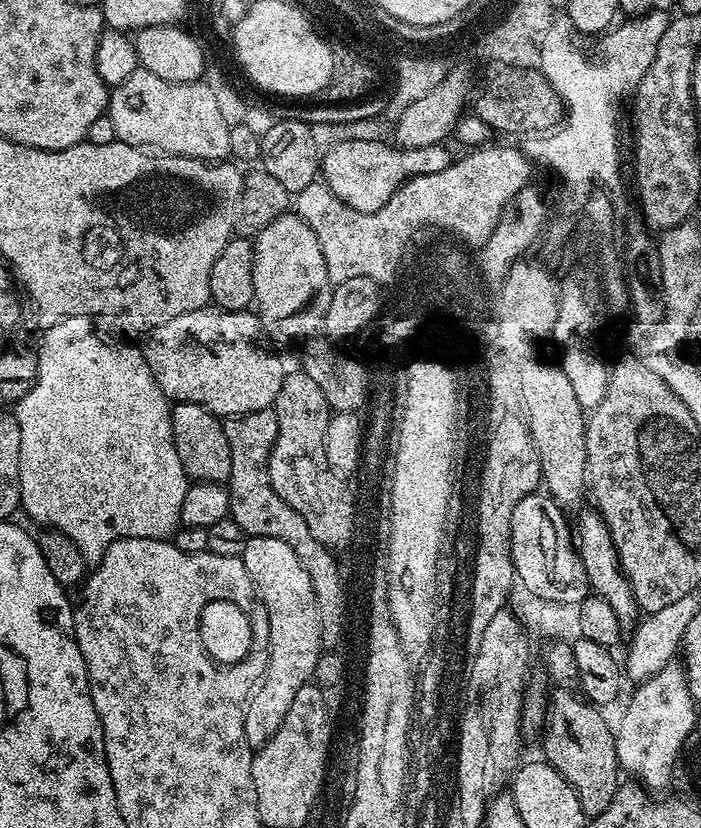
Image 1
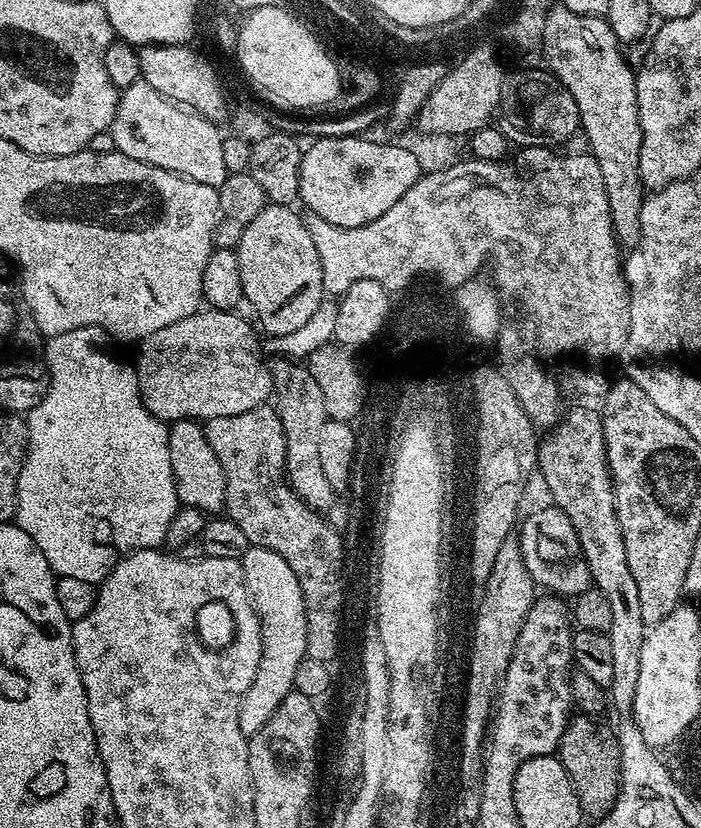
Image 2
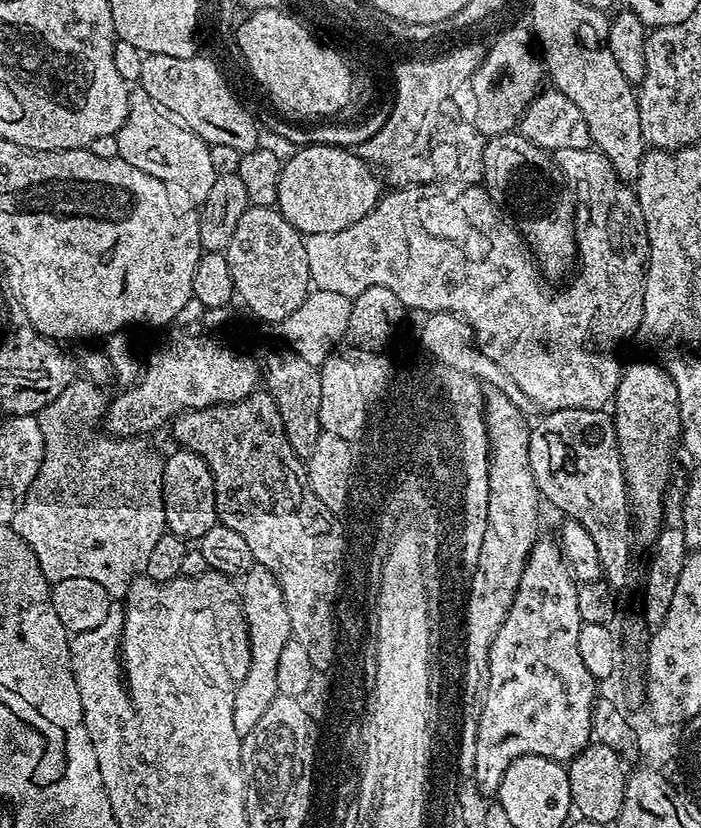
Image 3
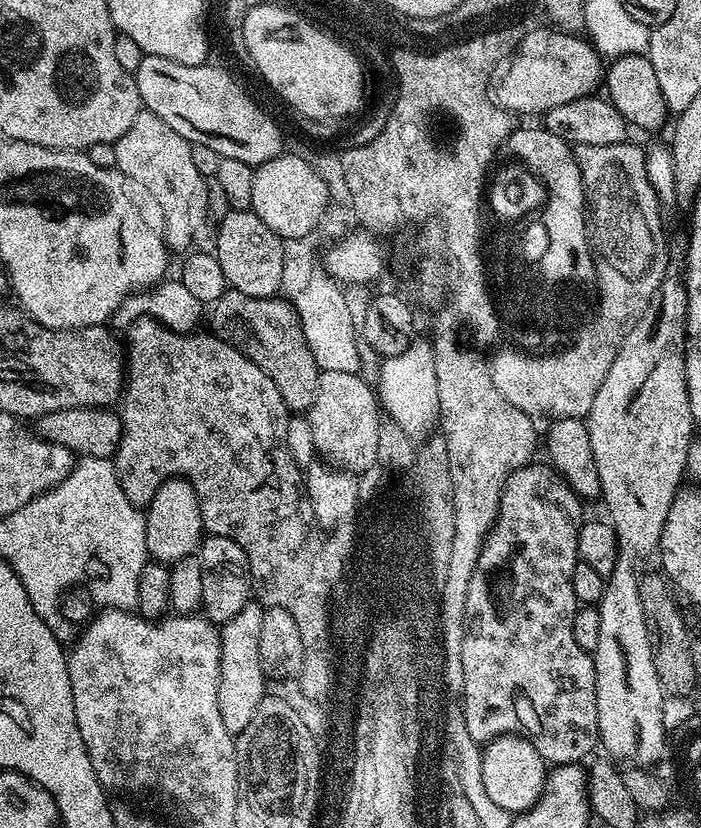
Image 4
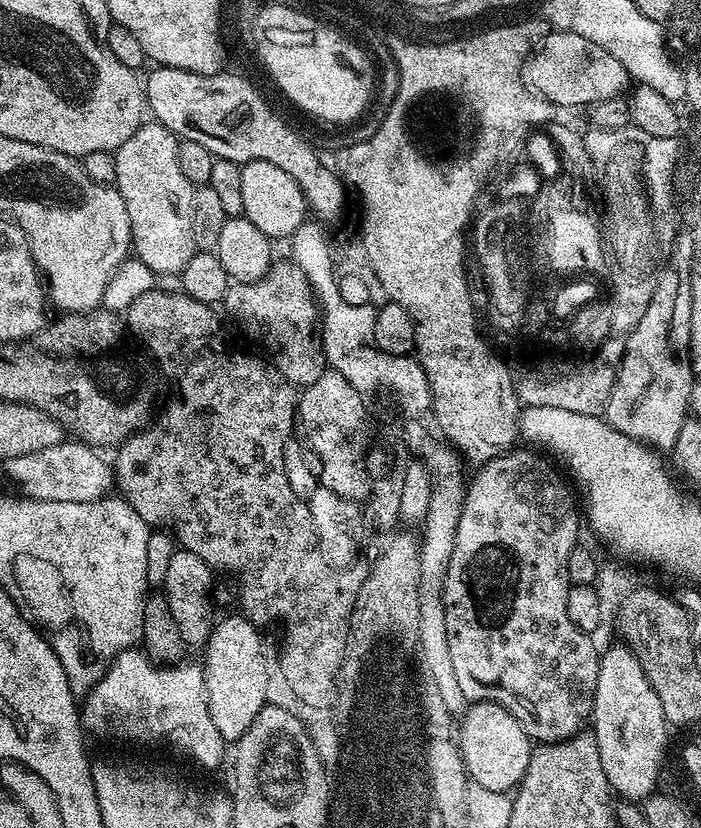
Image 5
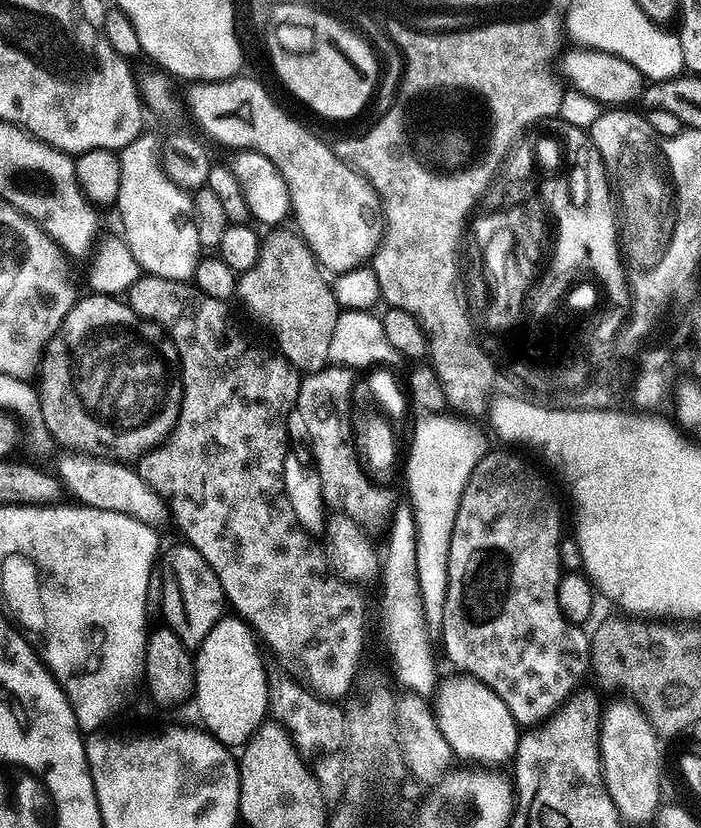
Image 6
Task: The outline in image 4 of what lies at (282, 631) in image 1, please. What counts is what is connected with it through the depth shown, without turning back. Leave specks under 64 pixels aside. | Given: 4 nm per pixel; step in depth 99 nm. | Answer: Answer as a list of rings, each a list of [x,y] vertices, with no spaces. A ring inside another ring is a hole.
[[[249,602],[242,606],[242,611],[230,618],[220,628],[220,681],[218,682],[218,710],[222,710],[222,723],[226,730],[238,734],[250,726],[250,718],[258,710],[258,702],[266,695],[266,677],[262,662],[258,658],[258,634],[262,634],[264,608],[259,603]]]

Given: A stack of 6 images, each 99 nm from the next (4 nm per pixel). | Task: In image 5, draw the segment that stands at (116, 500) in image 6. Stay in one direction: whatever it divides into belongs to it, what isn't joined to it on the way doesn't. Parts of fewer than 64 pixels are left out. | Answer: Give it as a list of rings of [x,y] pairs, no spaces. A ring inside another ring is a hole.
[[[65,442],[50,446],[50,450],[38,450],[34,454],[22,454],[7,461],[8,476],[21,488],[30,500],[46,502],[90,502],[103,500],[114,488],[114,468],[103,460],[101,453],[83,442]]]

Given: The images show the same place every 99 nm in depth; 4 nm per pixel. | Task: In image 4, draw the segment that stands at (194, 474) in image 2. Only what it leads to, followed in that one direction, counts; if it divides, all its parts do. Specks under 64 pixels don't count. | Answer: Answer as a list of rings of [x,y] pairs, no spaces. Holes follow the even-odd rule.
[[[173,478],[162,482],[162,486],[158,486],[154,498],[146,506],[144,525],[146,550],[155,563],[171,566],[182,558],[193,555],[199,549],[200,541],[206,533],[198,494],[190,481]]]

